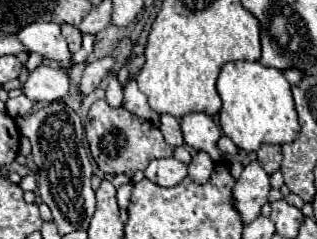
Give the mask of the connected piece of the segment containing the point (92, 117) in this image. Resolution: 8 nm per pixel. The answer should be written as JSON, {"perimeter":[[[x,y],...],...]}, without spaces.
{"perimeter":[[[97,100],[89,108],[89,124],[85,128],[85,134],[87,134],[91,154],[99,166],[99,170],[105,174],[111,174],[111,176],[125,174],[131,178],[137,170],[145,170],[151,160],[173,154],[173,150],[165,144],[163,134],[159,132],[157,126],[153,126],[145,118],[131,114],[123,106],[111,108],[105,100]]]}

